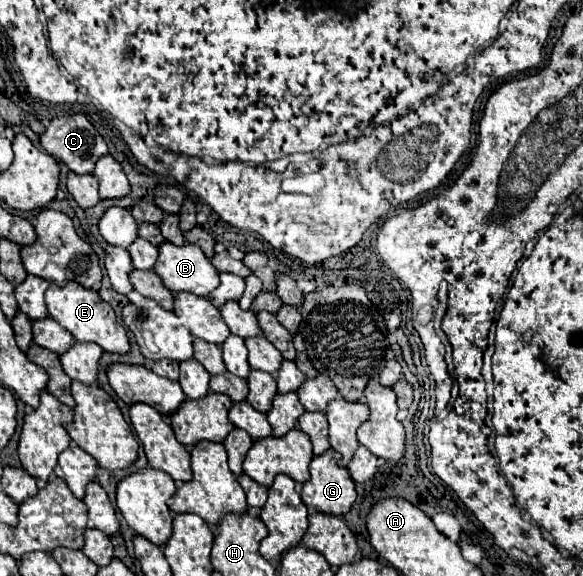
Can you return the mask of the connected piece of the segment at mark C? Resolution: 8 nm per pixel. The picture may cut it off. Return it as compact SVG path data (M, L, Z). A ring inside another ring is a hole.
M79 113L67 115L67 117L55 117L45 129L45 133L41 135L41 145L49 155L53 155L61 163L65 163L73 173L79 173L79 175L93 173L97 159L109 153L107 143L99 135L99 131L87 121L85 115L79 115Z

